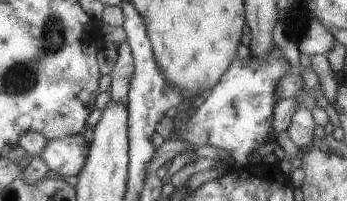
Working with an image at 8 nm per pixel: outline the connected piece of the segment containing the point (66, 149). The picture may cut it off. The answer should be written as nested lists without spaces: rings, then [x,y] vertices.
[[[80,133],[62,139],[51,139],[37,157],[48,167],[48,171],[58,176],[77,176],[86,161],[88,150],[89,146]]]

